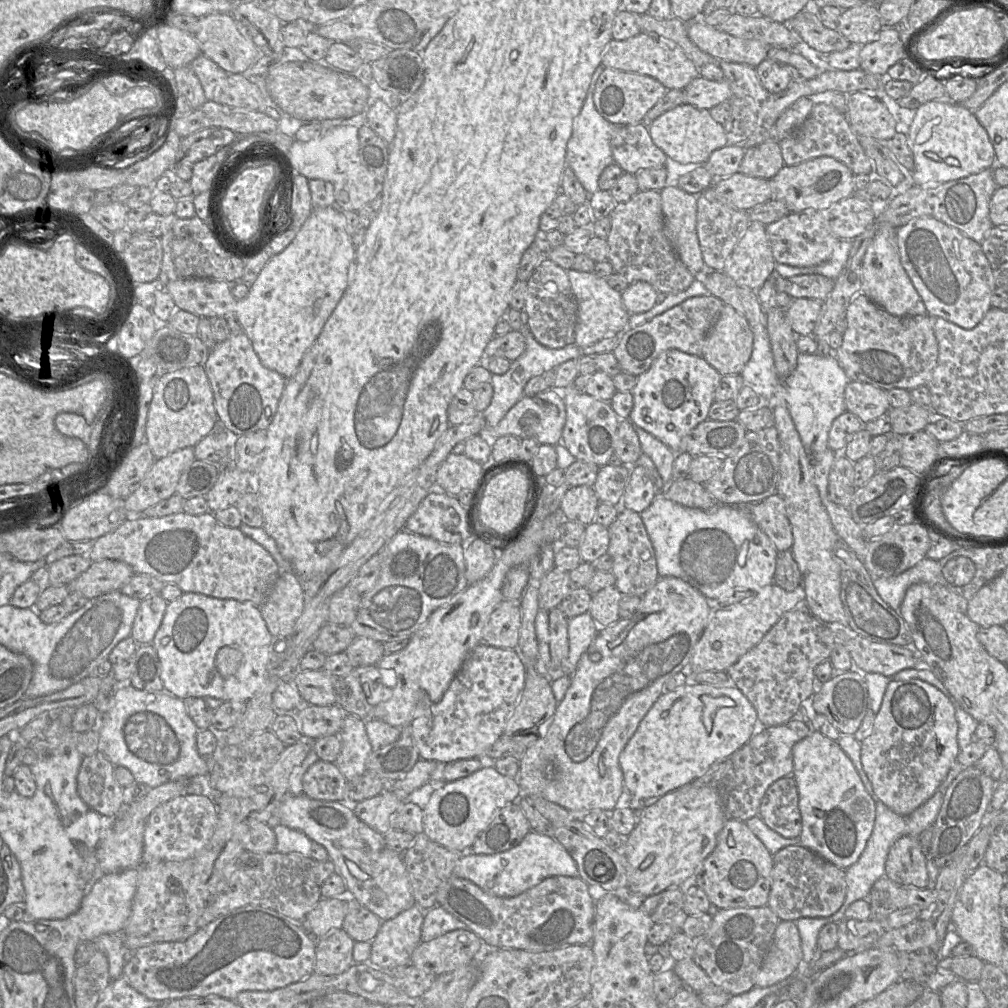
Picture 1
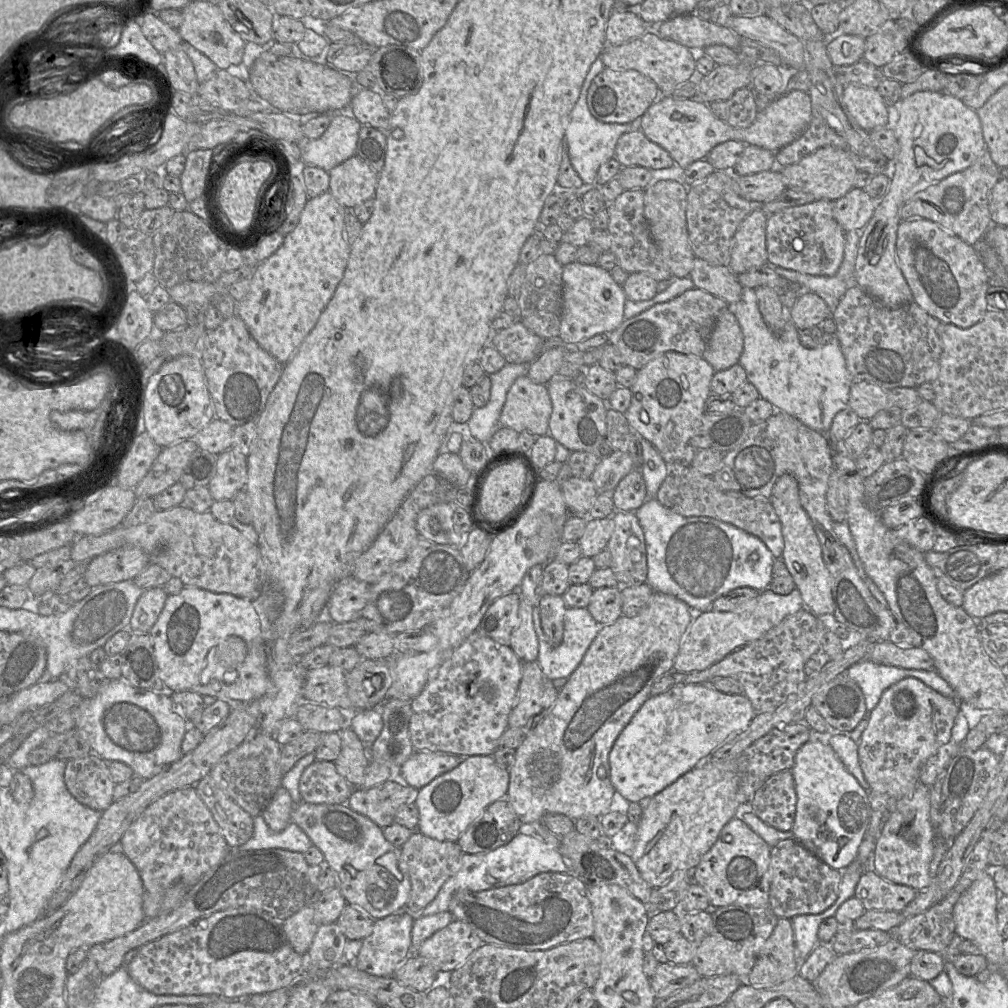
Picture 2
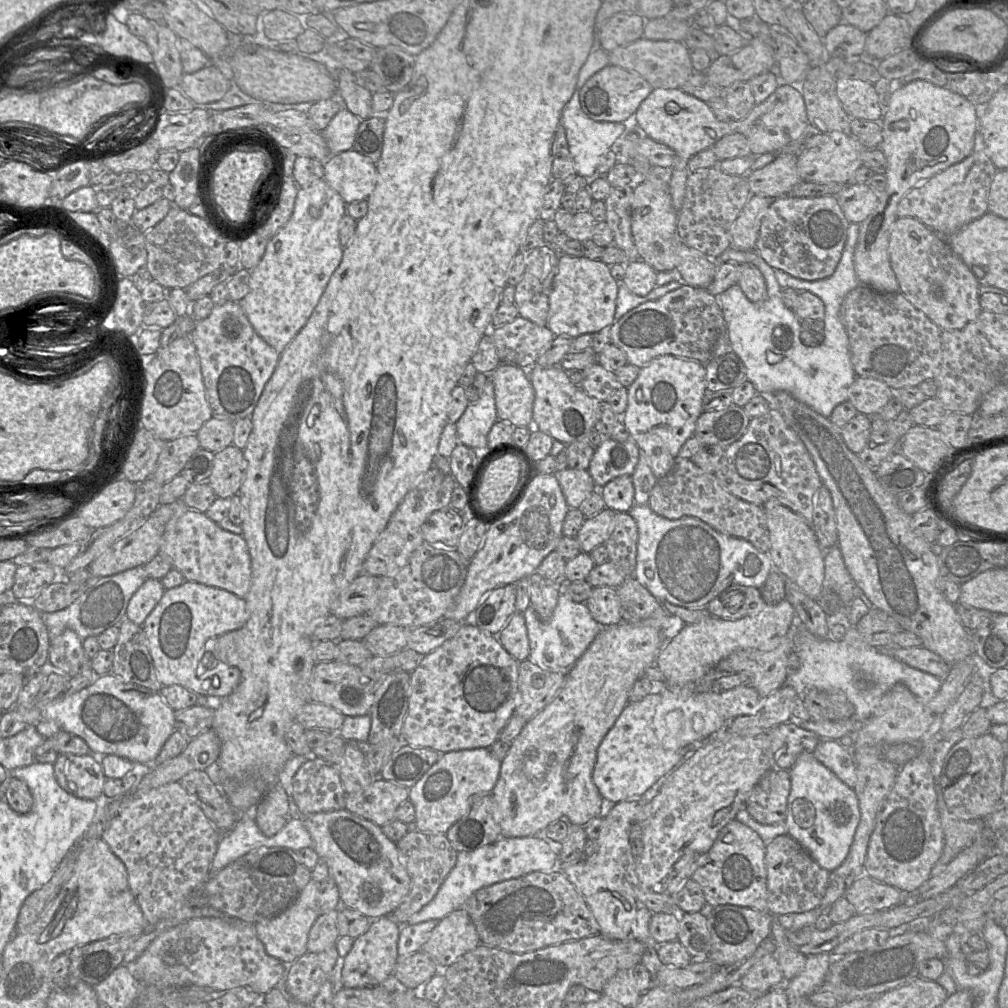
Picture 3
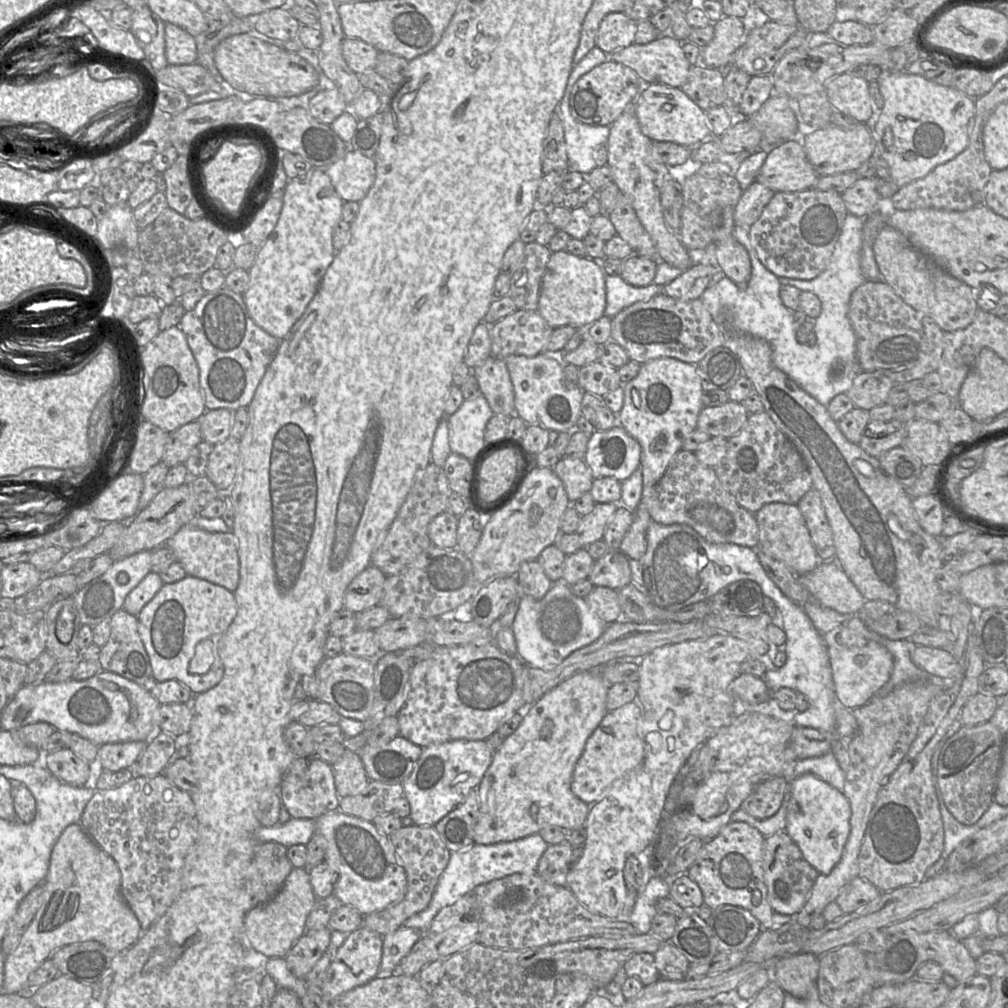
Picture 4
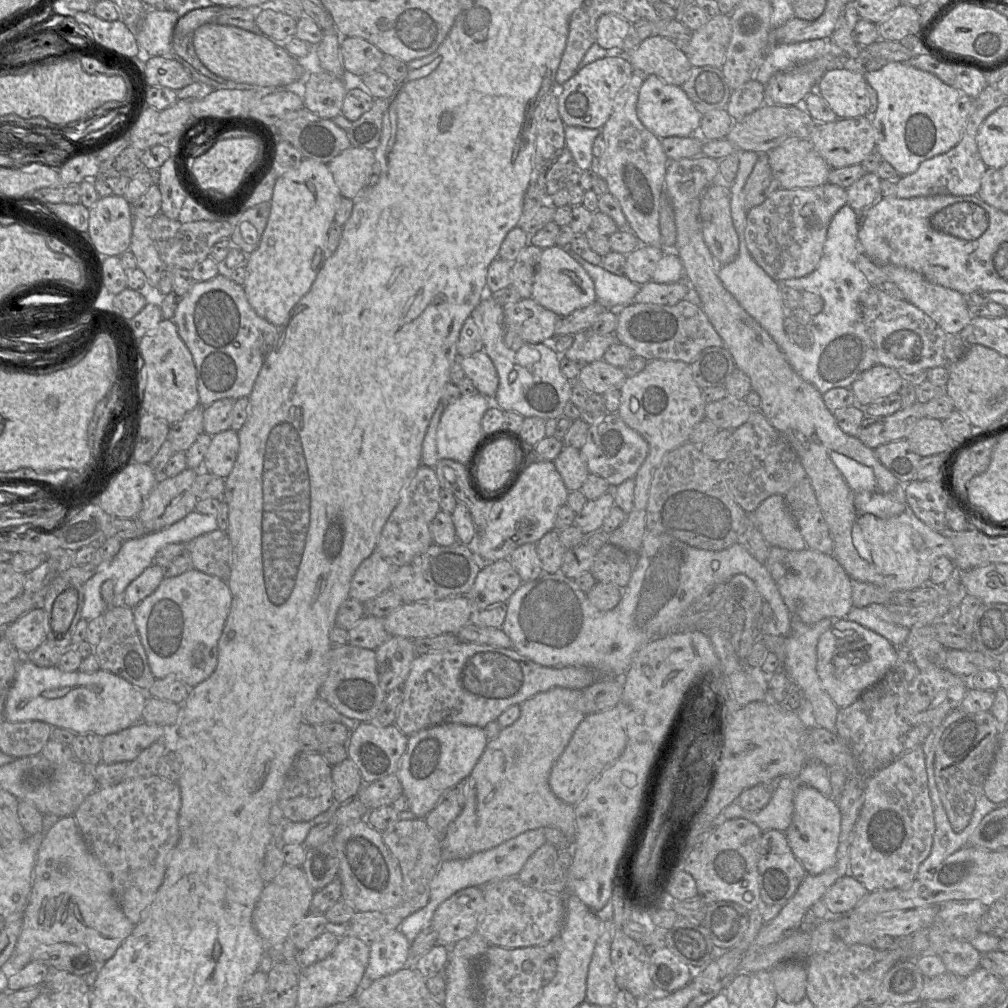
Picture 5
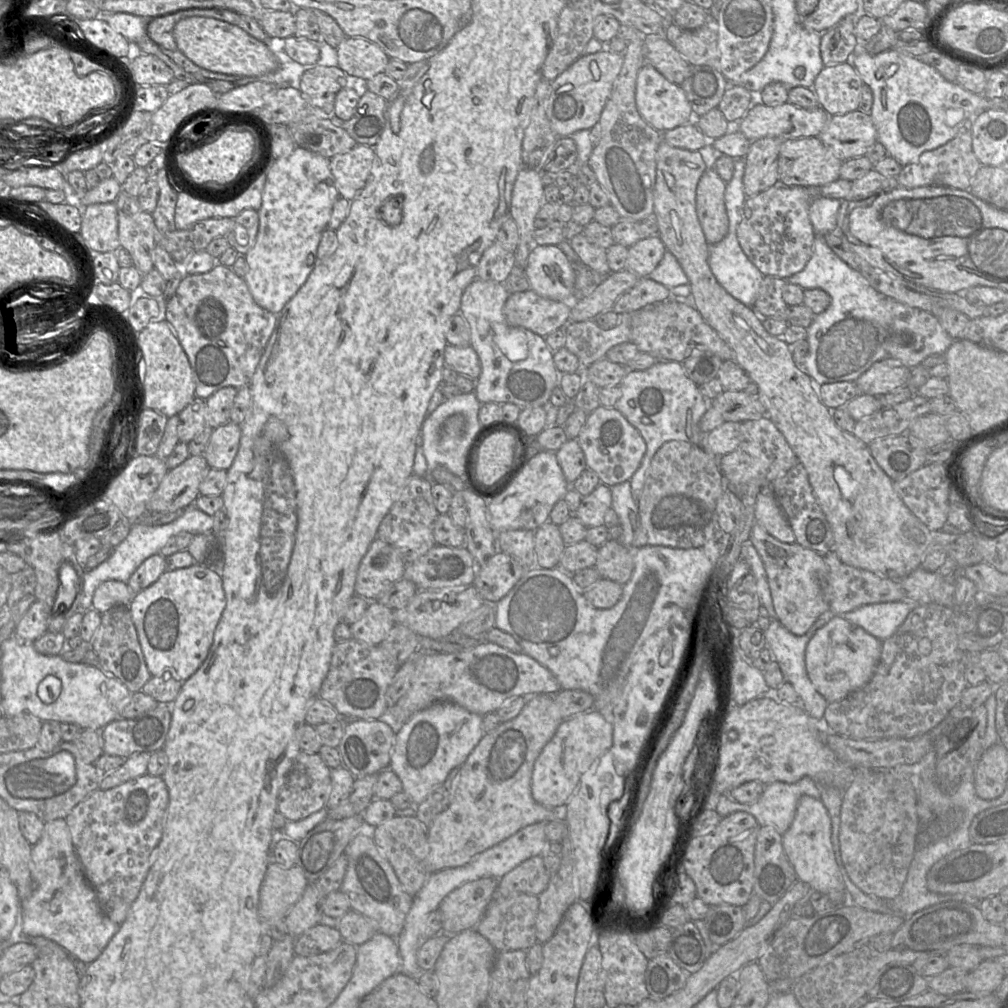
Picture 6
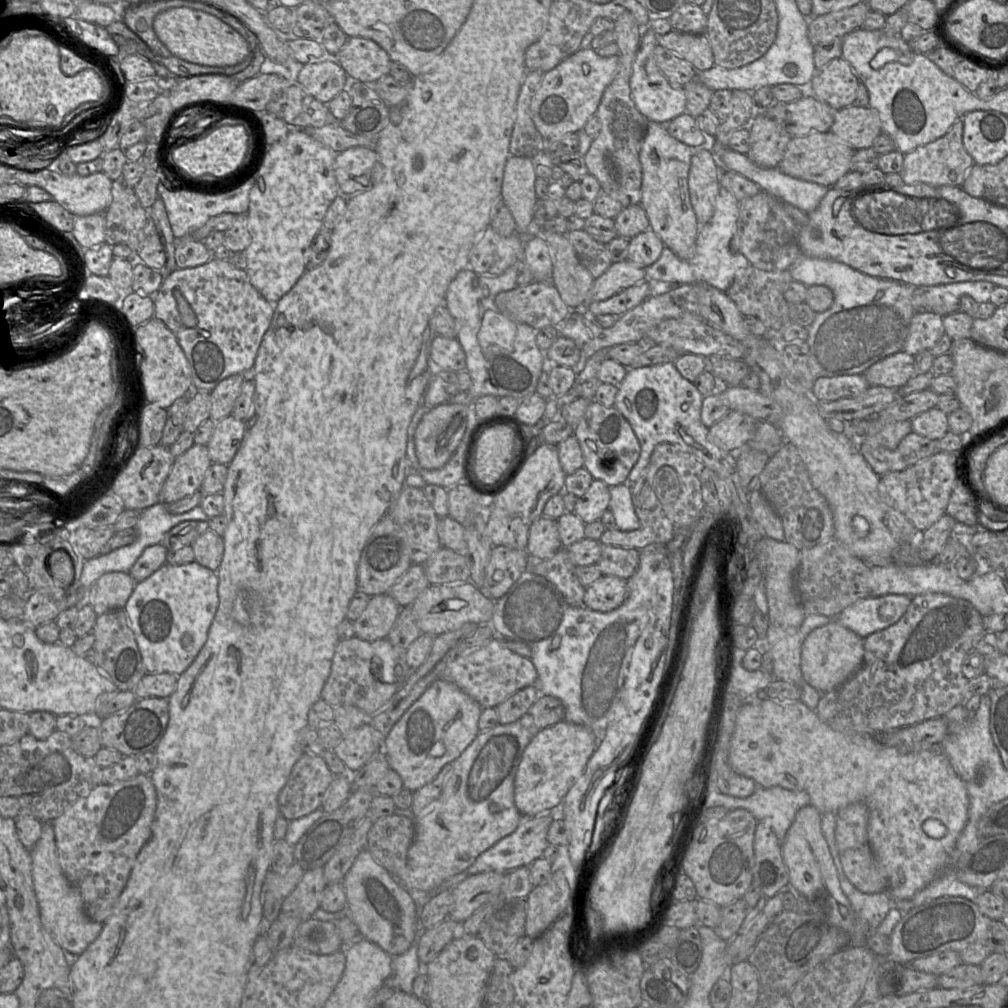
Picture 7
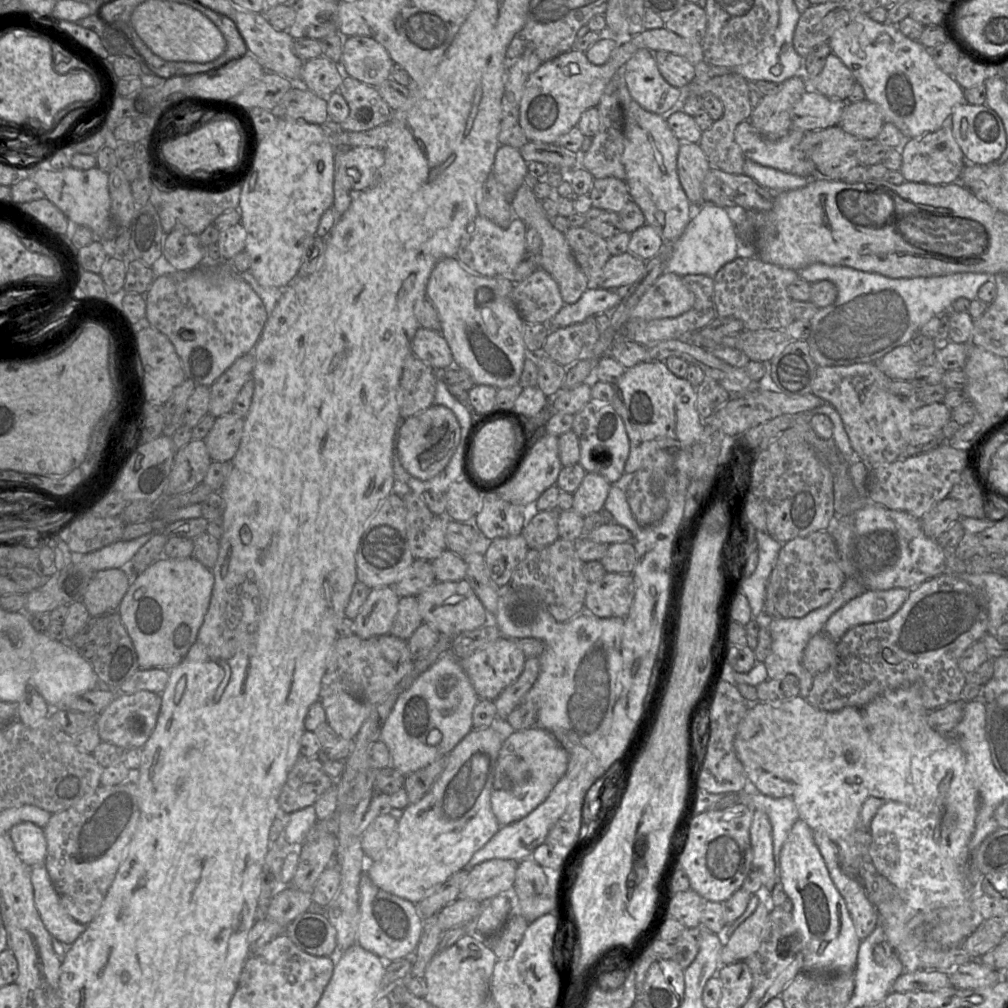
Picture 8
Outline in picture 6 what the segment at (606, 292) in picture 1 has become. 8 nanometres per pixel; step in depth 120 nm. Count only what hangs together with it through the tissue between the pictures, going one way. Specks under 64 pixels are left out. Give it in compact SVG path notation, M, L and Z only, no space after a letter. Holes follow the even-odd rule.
M533 245L526 275L531 289L538 295L555 301L574 301L572 263L557 245Z

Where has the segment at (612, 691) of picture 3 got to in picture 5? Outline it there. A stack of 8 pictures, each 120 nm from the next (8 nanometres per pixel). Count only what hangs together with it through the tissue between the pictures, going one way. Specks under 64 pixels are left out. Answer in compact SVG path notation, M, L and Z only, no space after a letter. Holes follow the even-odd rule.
M552 688L548 691L541 692L532 696L531 698L523 702L520 706L521 714L519 718L512 725L502 728L499 735L495 739L489 740L487 742L483 754L479 758L468 778L465 779L464 808L460 815L449 825L446 836L442 841L442 848L444 849L444 860L445 858L466 858L475 853L489 850L511 838L518 836L525 831L545 828L549 826L557 827L566 837L575 839L576 821L574 805L567 804L555 796L549 786L549 776L553 765L567 747L574 731L581 723L581 721L586 717L586 715L588 715L585 713L585 697L583 695L583 691L579 689Z

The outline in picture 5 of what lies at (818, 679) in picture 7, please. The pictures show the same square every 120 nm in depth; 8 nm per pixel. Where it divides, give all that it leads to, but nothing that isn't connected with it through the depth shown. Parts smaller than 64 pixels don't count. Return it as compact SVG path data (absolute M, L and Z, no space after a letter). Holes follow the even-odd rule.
M846 618L833 619L832 626L824 632L817 644L817 674L823 688L839 708L853 704L866 690L878 683L896 661L896 647L878 633Z

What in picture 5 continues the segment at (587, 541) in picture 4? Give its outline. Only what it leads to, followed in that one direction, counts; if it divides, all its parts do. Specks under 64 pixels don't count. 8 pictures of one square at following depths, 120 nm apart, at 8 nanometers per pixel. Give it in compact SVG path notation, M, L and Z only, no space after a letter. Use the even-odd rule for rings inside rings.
M609 491L595 500L588 500L582 510L576 514L574 525L587 537L602 528L605 518L614 505L613 491Z

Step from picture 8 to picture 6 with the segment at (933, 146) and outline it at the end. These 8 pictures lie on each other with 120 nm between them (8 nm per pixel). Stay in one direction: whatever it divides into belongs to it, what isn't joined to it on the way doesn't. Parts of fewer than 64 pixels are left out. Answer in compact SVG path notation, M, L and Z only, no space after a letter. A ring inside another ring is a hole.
M966 122L957 134L944 145L923 152L918 159L902 167L897 176L899 187L943 186L958 190L969 190L978 169L982 166L972 149L972 122Z

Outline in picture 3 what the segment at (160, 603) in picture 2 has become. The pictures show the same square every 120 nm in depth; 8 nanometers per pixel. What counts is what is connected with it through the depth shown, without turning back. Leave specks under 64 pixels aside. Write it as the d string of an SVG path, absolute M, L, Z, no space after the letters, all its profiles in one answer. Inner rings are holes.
M147 578L131 597L126 617L137 625L143 625L147 616L161 600L165 590L160 580Z

